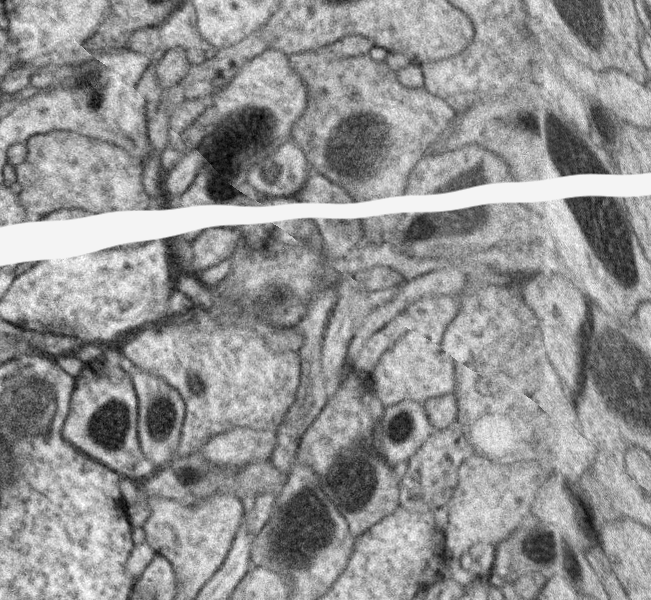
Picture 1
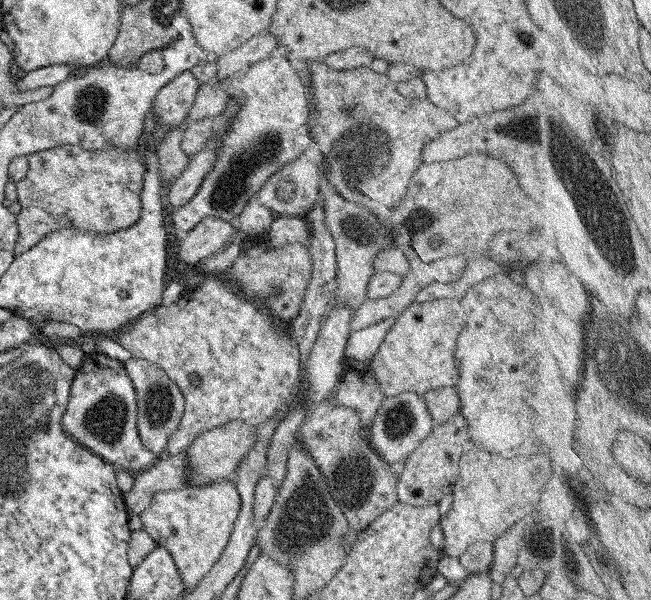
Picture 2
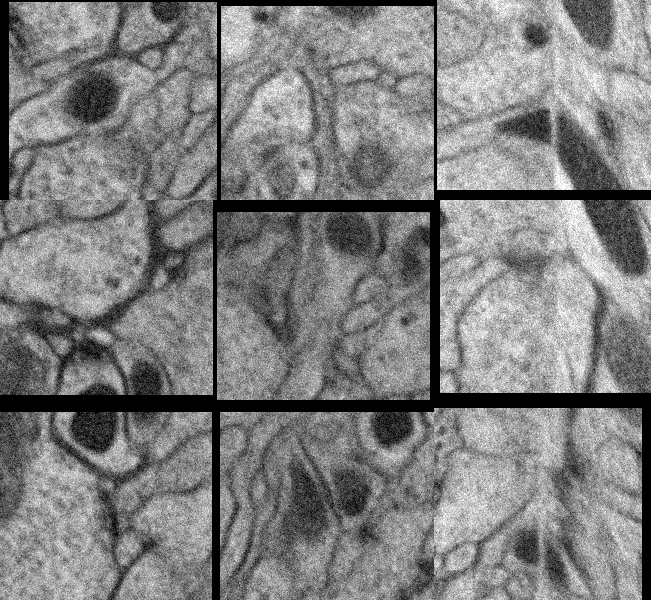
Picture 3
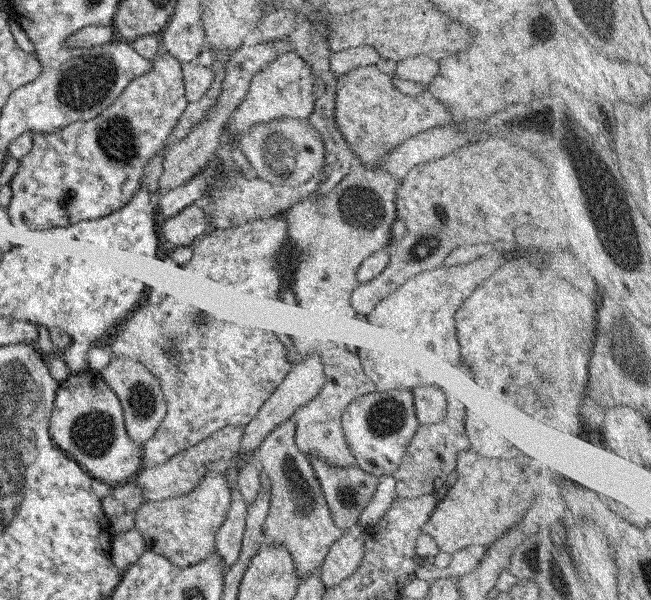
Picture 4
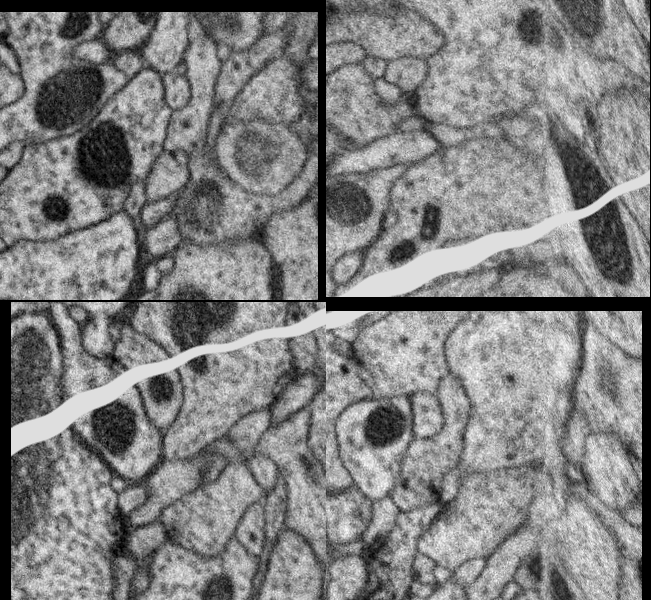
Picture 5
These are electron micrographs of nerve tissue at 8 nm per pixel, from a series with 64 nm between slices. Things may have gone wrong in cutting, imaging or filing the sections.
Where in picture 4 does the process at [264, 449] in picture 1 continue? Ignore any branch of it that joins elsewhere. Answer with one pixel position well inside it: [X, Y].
[181, 475]

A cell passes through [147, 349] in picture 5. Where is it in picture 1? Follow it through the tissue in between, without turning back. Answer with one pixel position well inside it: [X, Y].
[161, 410]

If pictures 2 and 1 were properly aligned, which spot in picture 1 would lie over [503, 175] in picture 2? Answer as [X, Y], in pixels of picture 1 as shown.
[502, 167]

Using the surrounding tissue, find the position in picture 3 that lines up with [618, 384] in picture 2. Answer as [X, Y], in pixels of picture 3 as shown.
[631, 383]

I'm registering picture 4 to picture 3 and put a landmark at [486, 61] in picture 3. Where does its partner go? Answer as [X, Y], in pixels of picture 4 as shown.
[489, 56]

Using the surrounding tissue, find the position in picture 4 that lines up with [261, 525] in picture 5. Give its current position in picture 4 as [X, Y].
[242, 526]

